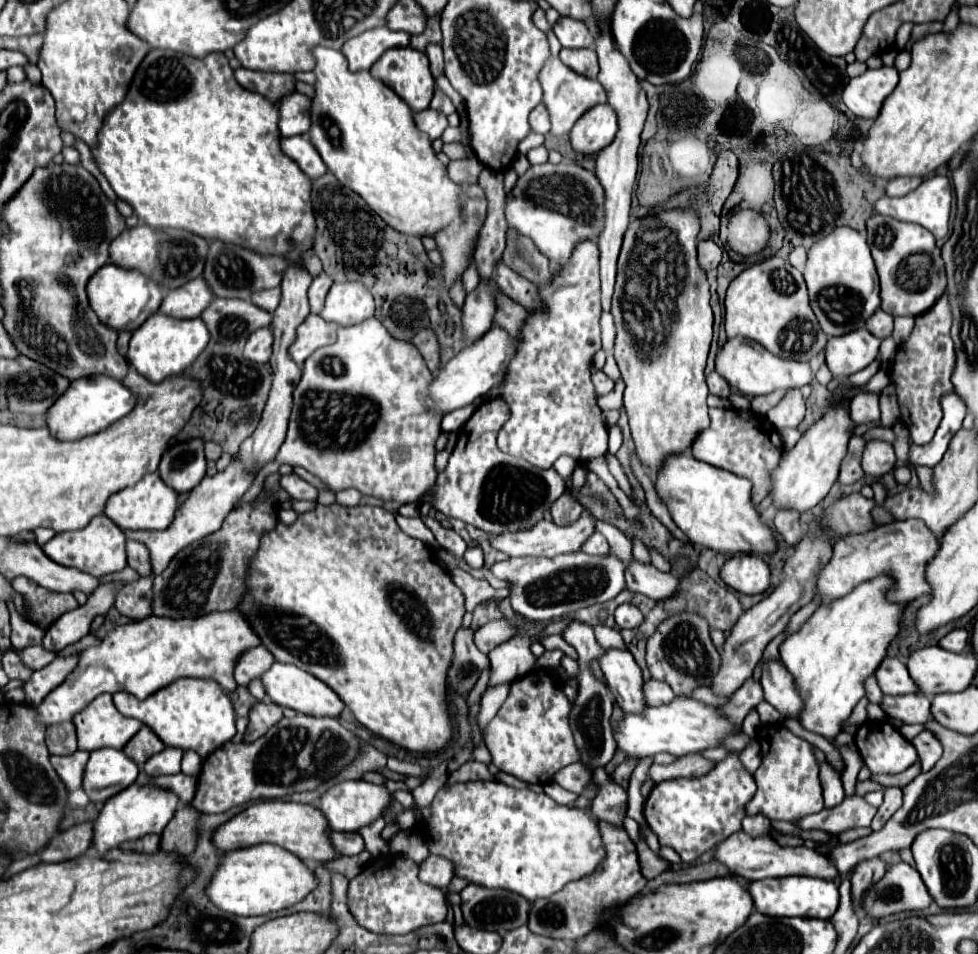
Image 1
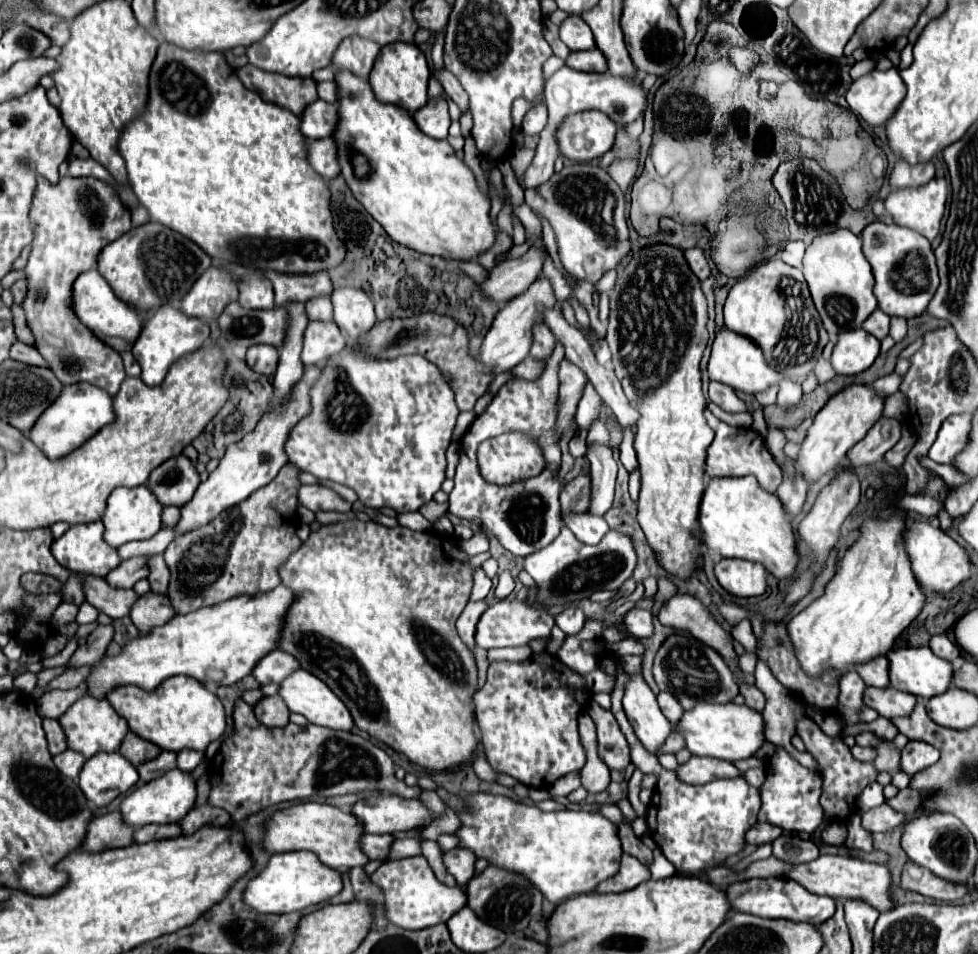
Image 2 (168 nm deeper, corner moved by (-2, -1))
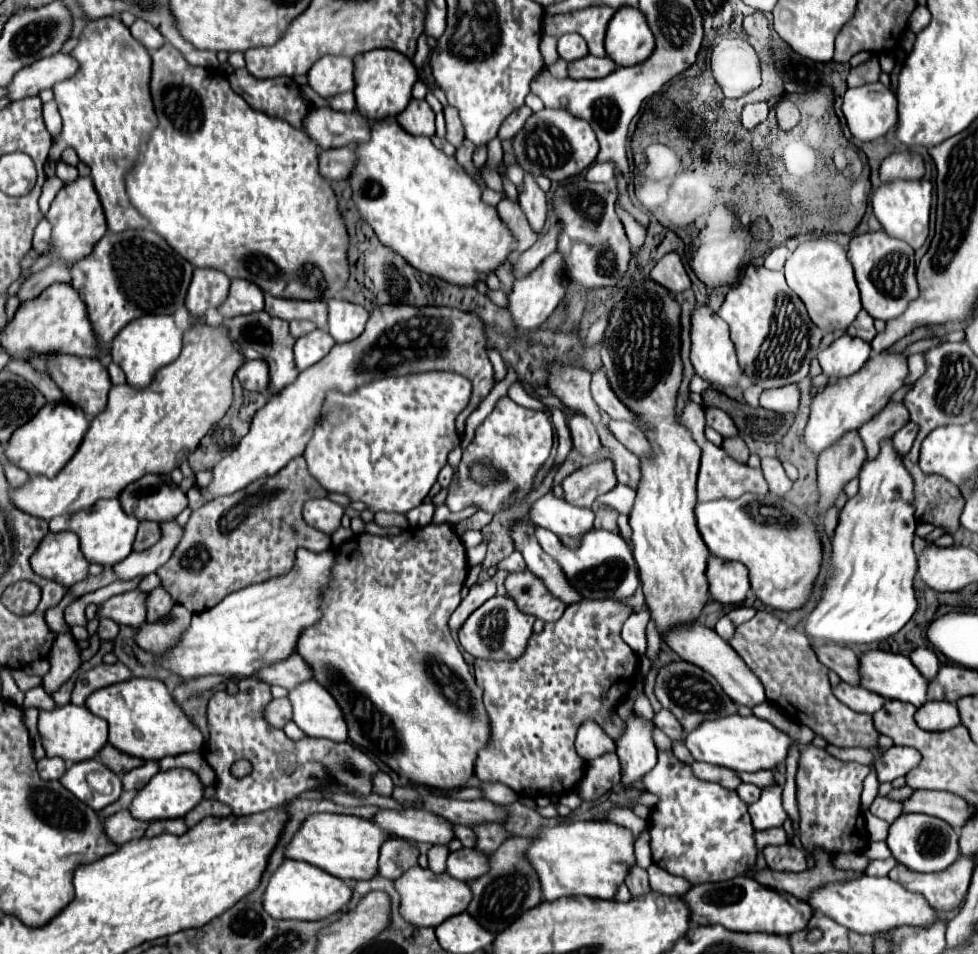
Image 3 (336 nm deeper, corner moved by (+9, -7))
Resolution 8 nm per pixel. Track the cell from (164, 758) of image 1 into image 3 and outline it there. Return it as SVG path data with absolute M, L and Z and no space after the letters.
M145 761L145 765L123 775L123 789L125 791L139 791L151 781L151 777L155 773L159 773L159 763L157 761Z

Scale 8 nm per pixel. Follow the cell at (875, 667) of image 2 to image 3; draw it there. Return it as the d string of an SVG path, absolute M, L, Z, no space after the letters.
M817 645L815 653L823 665L841 677L841 681L859 685L859 655L853 649L839 645Z

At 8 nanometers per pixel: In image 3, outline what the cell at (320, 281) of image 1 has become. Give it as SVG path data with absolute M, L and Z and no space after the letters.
M291 321L291 335L293 337L301 337L301 335L307 335L311 331L315 331L317 325L311 323L311 321Z

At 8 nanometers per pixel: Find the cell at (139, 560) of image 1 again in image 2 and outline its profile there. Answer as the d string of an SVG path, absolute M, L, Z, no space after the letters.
M152 555L148 567L150 567L150 577L148 577L150 589L160 595L166 595L168 583L170 583L170 571L168 571L162 555Z

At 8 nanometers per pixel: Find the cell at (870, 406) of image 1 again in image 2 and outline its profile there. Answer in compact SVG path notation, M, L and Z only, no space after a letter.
M890 373L890 375L880 377L878 381L874 381L874 387L882 397L888 397L888 395L892 395L892 393L896 393L900 389L900 383L902 383L902 375Z

